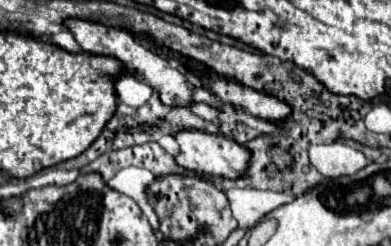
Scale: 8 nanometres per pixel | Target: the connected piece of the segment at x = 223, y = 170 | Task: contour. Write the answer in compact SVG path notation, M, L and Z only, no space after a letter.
M181 129L173 137L179 143L179 155L175 155L175 163L189 171L235 179L247 169L249 151L245 147L241 147L235 139L229 139L223 135L213 135L213 133L199 131L199 129Z

